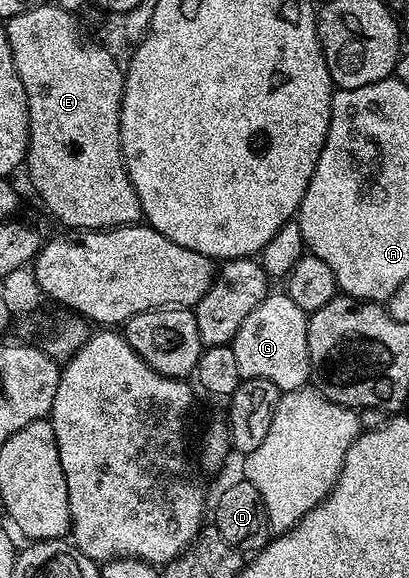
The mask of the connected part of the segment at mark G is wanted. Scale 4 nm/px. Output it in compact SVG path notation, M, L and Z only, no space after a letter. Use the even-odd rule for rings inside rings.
M272 291L268 294L251 311L249 318L245 318L245 322L241 322L241 330L237 330L237 334L231 340L230 345L237 358L237 370L240 377L245 380L249 378L269 378L269 382L273 382L273 386L277 386L280 393L292 392L304 387L311 380L309 334L307 333L308 319L308 313L303 312L301 306L297 306L297 302L293 302L293 298L289 298L282 291Z

